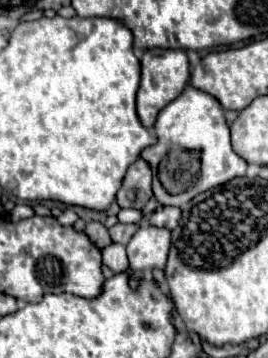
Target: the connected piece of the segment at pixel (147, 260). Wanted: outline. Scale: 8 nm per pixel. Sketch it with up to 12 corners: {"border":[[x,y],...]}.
{"border":[[141,223],[127,243],[135,273],[165,269],[171,231]]}

